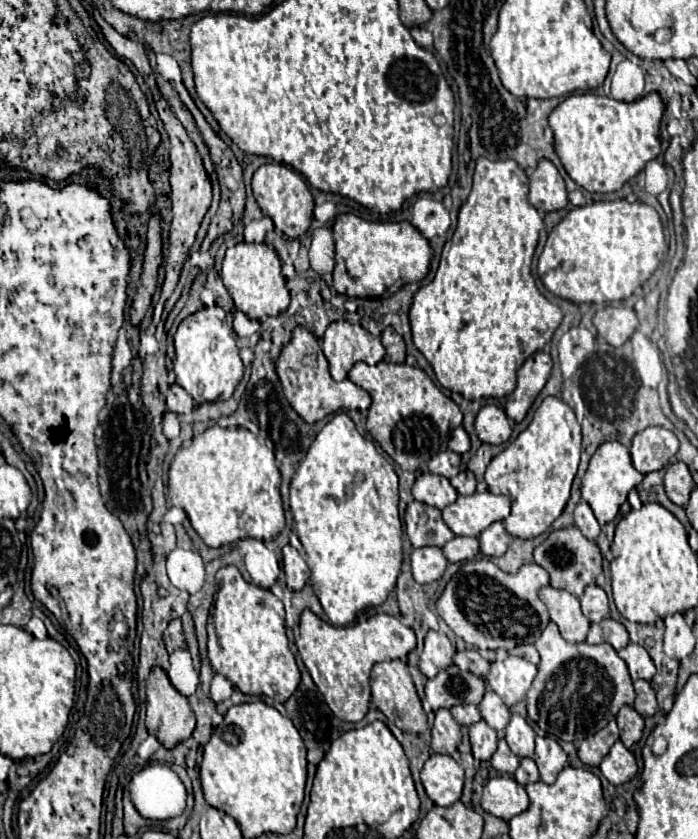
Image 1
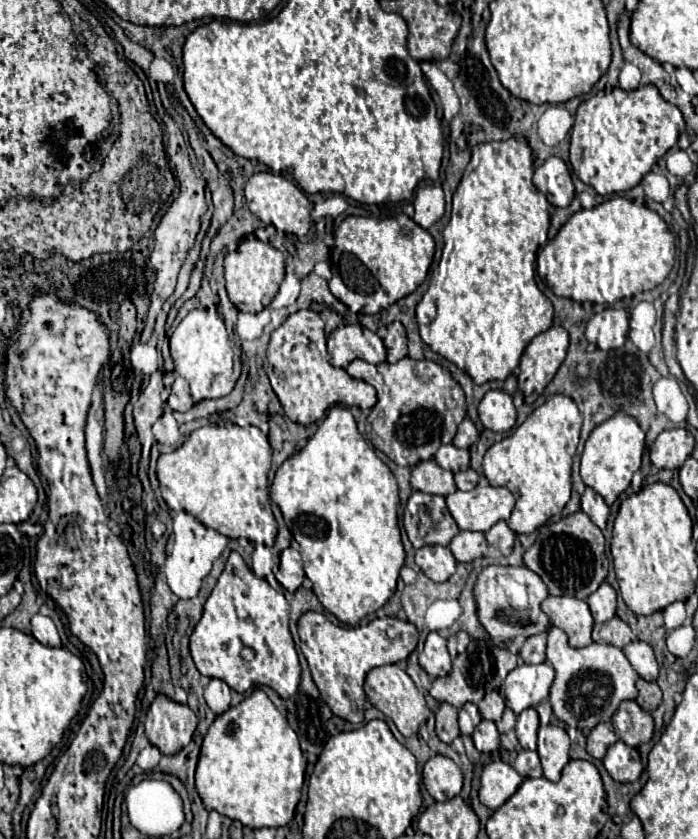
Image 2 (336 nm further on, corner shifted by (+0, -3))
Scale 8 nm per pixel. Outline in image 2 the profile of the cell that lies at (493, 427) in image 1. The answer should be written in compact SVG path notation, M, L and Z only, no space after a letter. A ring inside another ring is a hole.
M488 391L478 405L480 421L486 429L492 431L510 431L516 423L516 409L512 405L512 395L506 391Z

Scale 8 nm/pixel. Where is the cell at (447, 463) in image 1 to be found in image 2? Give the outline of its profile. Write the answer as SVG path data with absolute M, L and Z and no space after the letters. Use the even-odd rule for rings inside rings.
M442 445L436 451L434 461L442 469L448 469L452 473L458 473L460 469L468 469L470 467L470 453L468 453L468 449L458 449L454 445Z

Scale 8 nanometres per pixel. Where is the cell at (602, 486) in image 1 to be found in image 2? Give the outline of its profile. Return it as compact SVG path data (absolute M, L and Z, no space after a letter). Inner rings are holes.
M624 411L614 413L590 433L580 461L580 475L582 475L582 481L588 487L596 489L596 493L600 493L608 505L616 501L616 497L630 485L632 475L640 469L642 453L646 445L644 439L646 435L638 425L638 421Z

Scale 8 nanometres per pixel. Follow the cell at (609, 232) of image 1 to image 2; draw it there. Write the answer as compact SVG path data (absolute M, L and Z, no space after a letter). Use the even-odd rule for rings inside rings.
M612 197L594 209L574 213L558 231L558 235L538 253L538 275L548 289L578 303L590 301L612 305L620 299L632 297L640 291L650 291L660 285L674 265L674 235L668 231L666 221L646 205L638 205L626 197Z

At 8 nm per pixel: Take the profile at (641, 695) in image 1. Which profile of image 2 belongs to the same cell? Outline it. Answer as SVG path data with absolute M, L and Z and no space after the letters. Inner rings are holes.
M638 679L636 681L636 687L638 687L638 697L636 697L636 703L644 709L644 711L654 711L660 703L662 703L662 691L660 687L652 681L644 681L644 679Z

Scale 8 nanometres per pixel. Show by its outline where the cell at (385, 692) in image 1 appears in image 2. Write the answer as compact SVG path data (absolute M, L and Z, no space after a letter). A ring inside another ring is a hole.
M398 665L374 667L374 669L366 675L364 691L366 691L368 701L370 701L378 711L382 711L386 717L390 717L390 719L396 723L398 731L400 731L404 737L418 735L418 727L420 727L422 723L426 723L426 719L428 719L430 709L426 707L424 695L416 689L416 685L414 685L414 681L408 677L408 673L406 673L404 669L400 669Z

